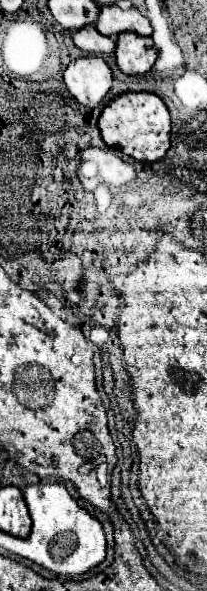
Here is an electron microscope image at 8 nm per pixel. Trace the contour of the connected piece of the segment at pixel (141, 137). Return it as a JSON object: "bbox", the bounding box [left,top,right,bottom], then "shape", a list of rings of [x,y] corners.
{"bbox":[98,93,170,161],"shape":[[[120,93],[102,109],[98,129],[108,147],[120,149],[136,161],[160,161],[170,147],[170,115],[162,99],[154,93]]]}

